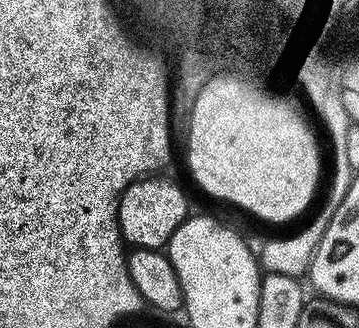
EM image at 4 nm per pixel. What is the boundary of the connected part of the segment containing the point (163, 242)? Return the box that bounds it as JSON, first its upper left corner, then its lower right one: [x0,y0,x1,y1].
[118,175,187,250]

